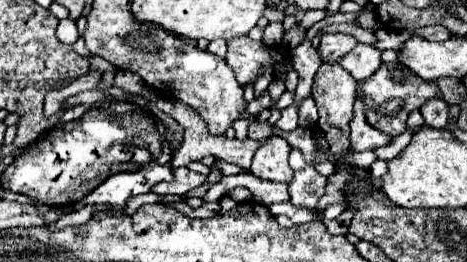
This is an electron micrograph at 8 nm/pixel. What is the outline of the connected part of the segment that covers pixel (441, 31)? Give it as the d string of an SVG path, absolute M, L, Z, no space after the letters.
M429 25L429 27L421 29L421 31L417 31L415 35L425 37L427 41L447 41L451 37L451 33L445 27L441 27L441 25Z

